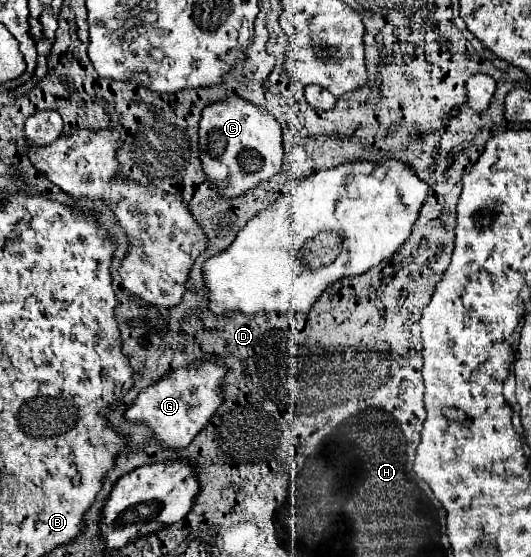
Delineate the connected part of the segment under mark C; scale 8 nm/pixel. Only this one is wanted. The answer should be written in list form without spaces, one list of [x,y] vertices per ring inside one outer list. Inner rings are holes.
[[[240,96],[212,102],[202,110],[200,160],[208,180],[216,184],[220,196],[240,196],[278,174],[282,170],[282,154],[280,124],[268,110],[262,110]]]

